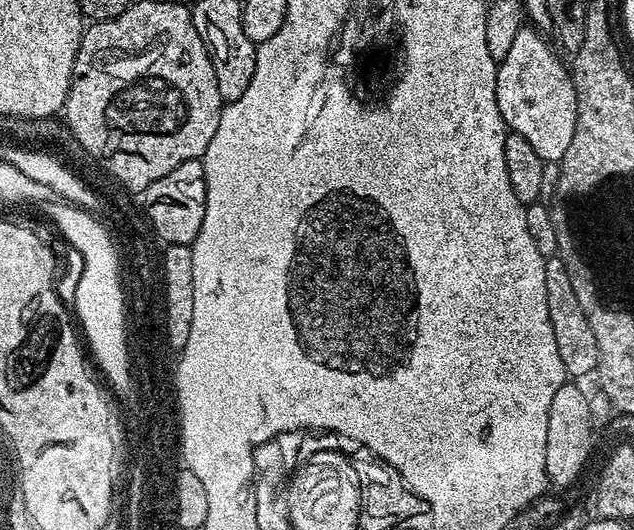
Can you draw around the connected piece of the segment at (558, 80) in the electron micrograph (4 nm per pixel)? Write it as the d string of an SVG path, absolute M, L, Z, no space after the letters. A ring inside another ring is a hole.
M522 26L510 45L506 58L496 66L496 111L508 132L517 132L530 142L534 154L544 161L561 161L576 133L578 98L572 74L567 63L560 61L561 53L543 40L541 33L531 26Z

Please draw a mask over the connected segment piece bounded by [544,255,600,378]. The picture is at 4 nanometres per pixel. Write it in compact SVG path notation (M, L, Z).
M558 255L549 256L544 261L544 304L550 310L550 326L552 327L552 343L558 346L560 367L569 377L588 376L600 367L600 351L598 338L594 338L594 330L590 330L590 322L578 306L578 294L574 294L574 286L570 286L570 277L566 266Z

